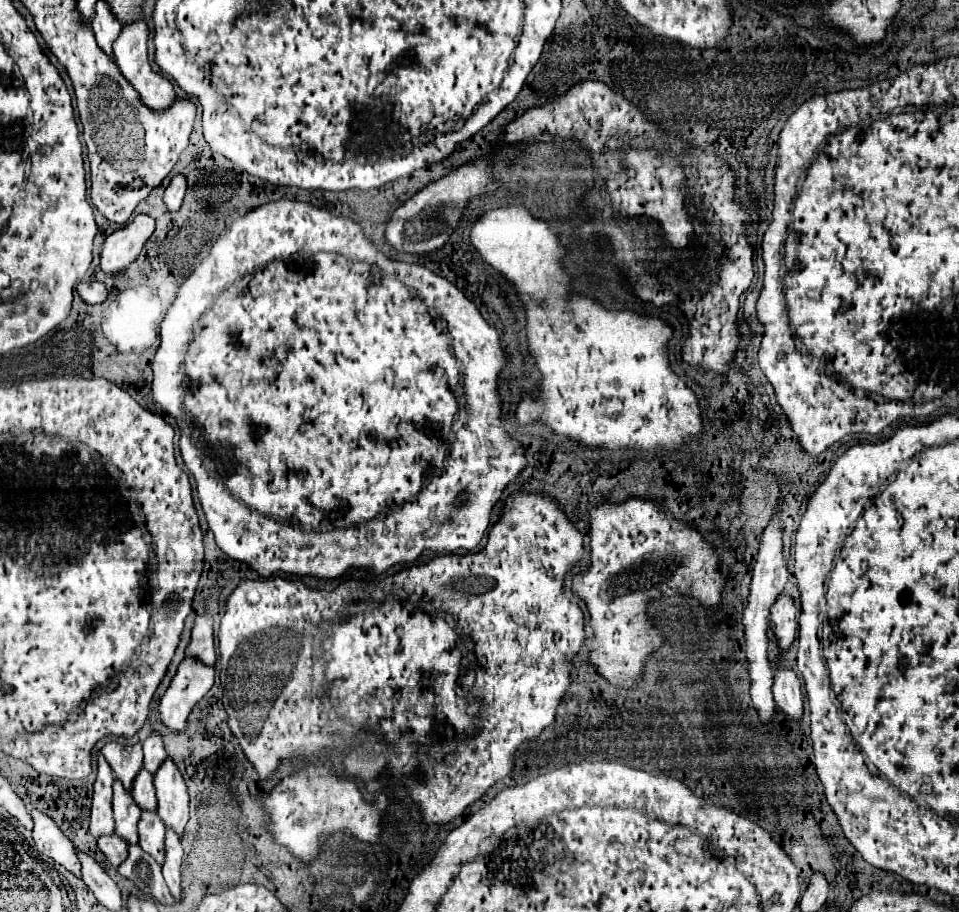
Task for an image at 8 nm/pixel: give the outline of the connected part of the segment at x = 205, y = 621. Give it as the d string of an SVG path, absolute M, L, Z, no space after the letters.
M201 616L195 620L191 644L185 650L185 658L195 658L205 666L215 668L217 654L213 648L213 620L209 616Z

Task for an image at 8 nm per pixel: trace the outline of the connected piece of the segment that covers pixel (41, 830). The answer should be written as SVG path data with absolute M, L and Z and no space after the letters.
M33 810L31 816L35 822L33 840L37 844L37 850L53 858L57 864L61 864L65 870L69 870L77 878L81 878L81 862L77 858L77 852L71 840L59 830L59 826L47 814Z

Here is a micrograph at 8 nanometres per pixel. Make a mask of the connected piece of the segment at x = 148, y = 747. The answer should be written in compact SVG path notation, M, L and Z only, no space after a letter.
M149 734L149 738L143 742L143 752L145 752L145 770L155 774L159 766L165 762L167 754L163 748L163 740L159 734Z

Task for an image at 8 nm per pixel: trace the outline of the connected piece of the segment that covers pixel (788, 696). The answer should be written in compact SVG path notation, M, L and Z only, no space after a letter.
M783 664L775 666L775 682L773 696L779 710L795 724L801 722L803 716L803 688L801 680L793 670L787 670Z

